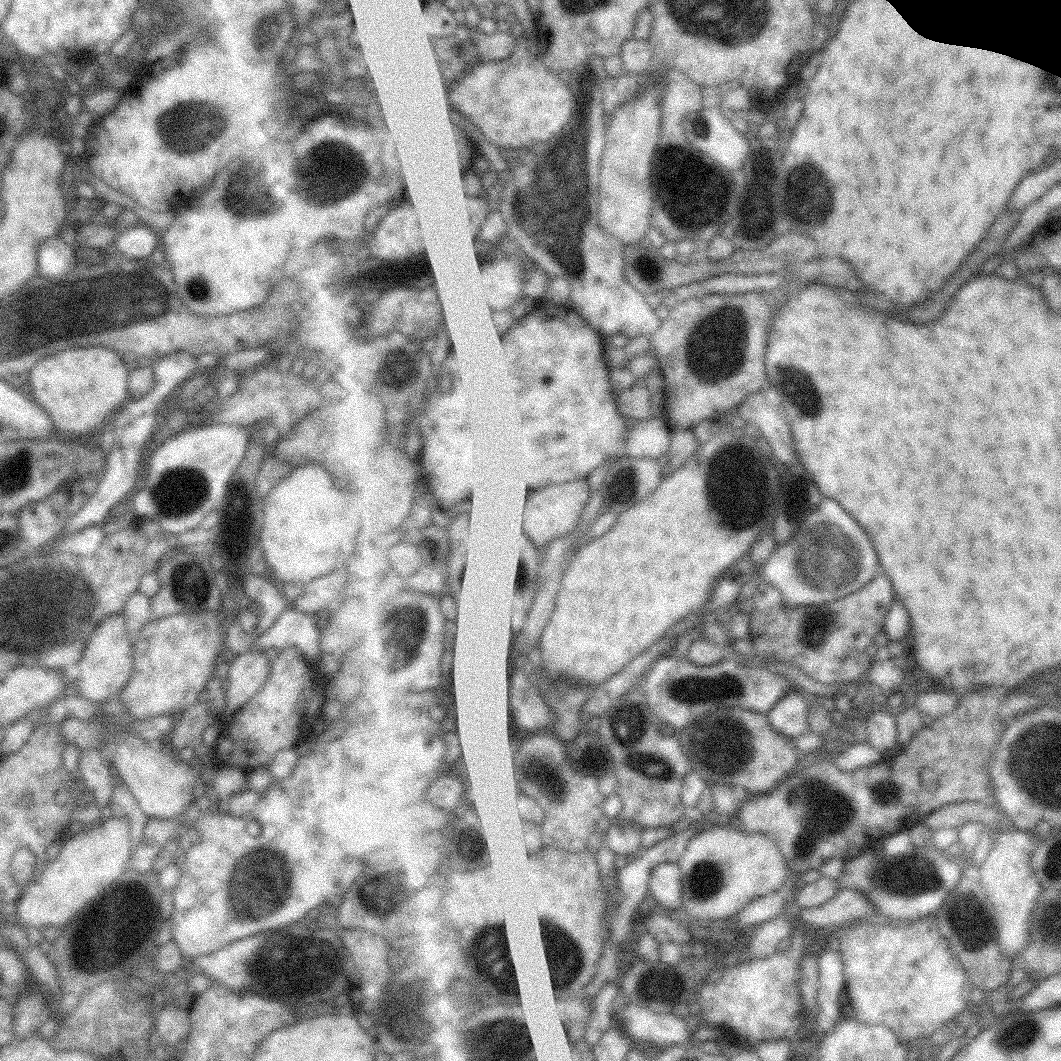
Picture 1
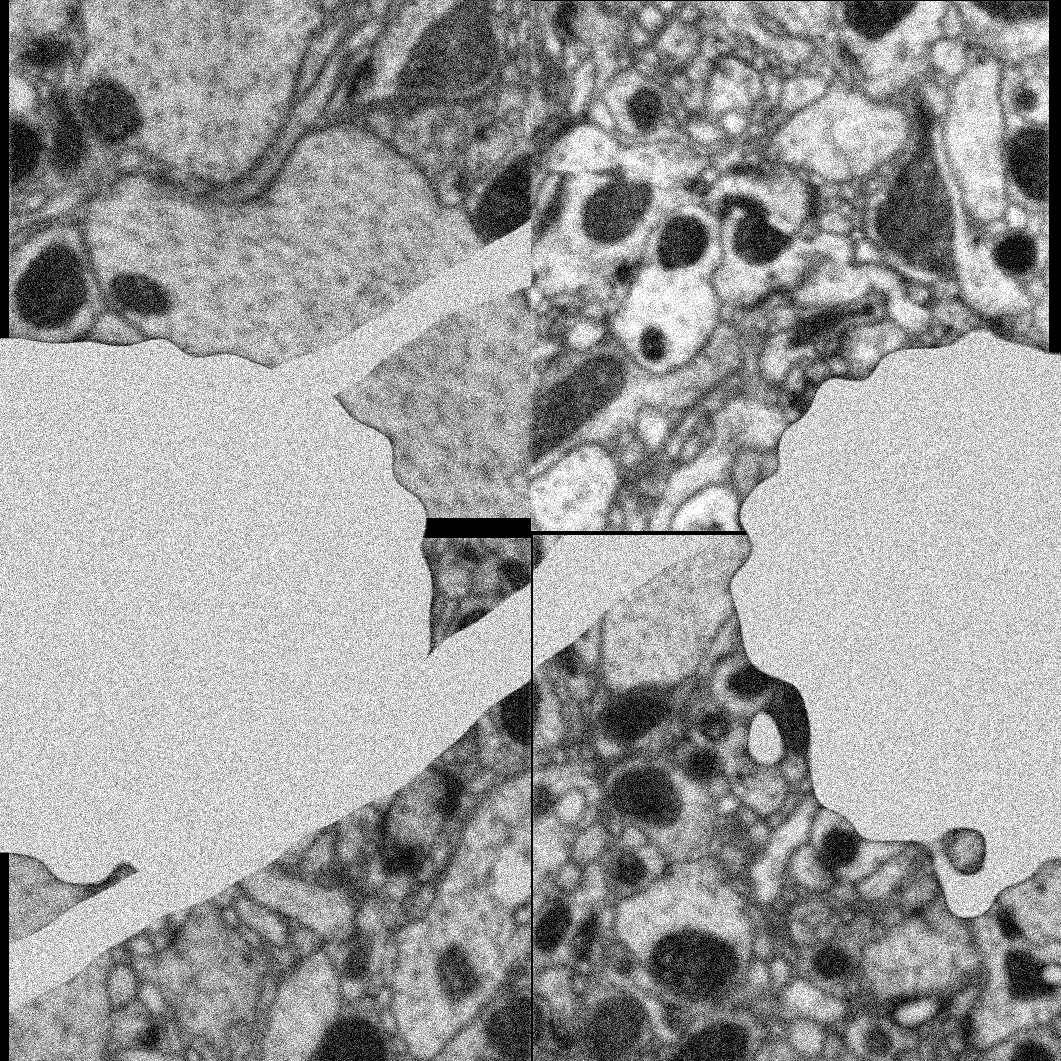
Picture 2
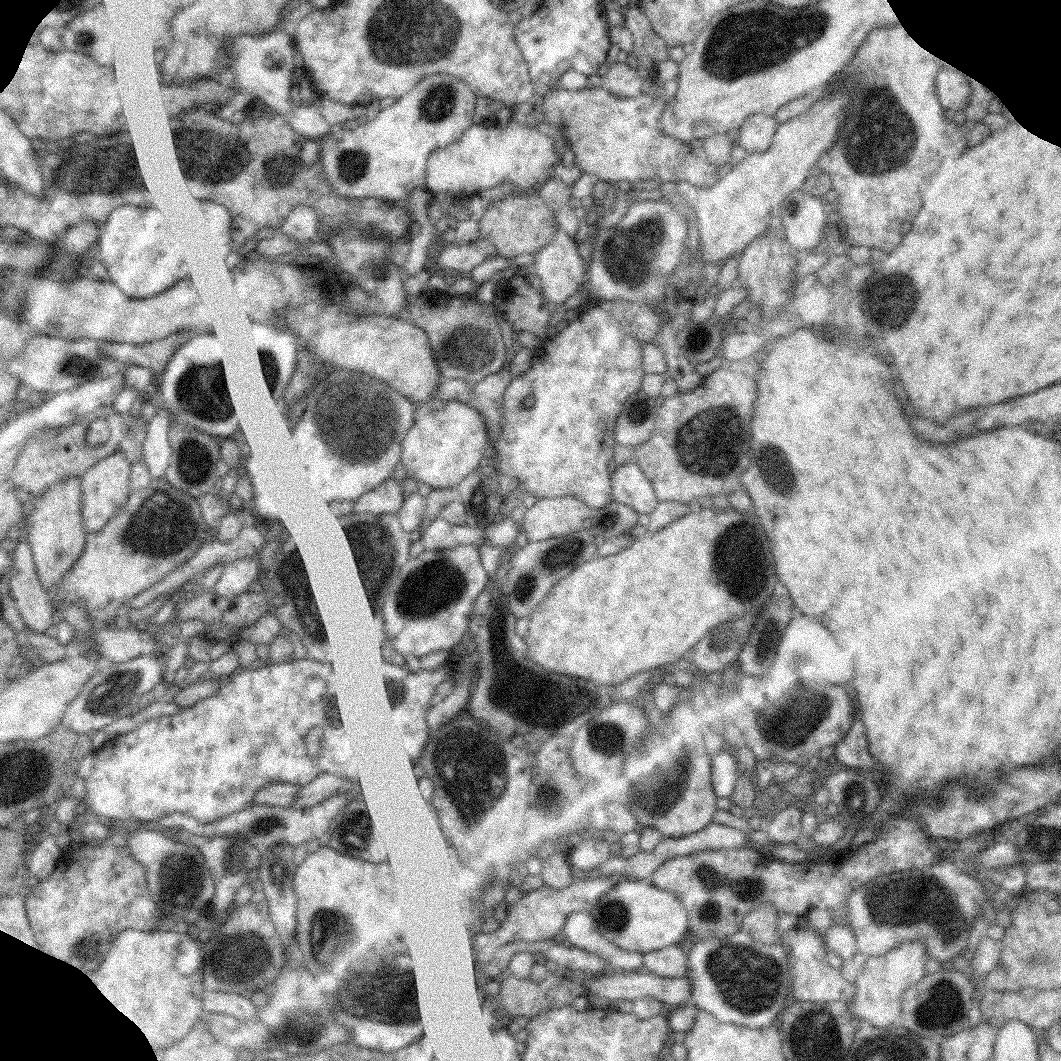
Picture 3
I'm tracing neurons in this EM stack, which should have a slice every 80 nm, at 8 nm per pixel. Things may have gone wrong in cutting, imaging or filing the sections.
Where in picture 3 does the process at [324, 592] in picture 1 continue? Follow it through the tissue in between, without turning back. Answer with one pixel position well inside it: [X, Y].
[386, 499]

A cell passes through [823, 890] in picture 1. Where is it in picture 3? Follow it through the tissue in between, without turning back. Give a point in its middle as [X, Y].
[672, 963]

